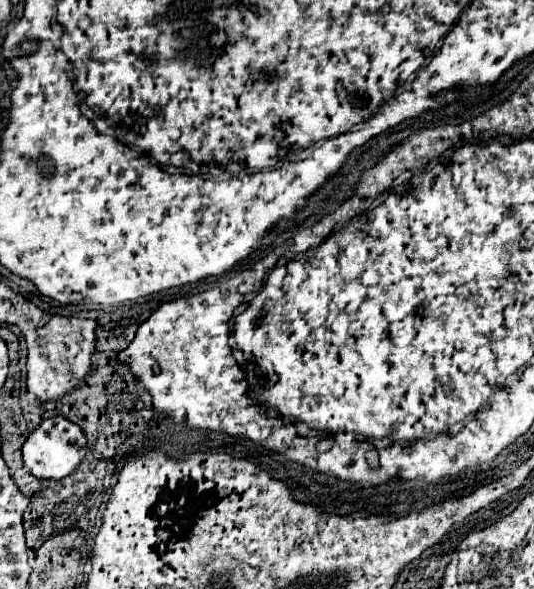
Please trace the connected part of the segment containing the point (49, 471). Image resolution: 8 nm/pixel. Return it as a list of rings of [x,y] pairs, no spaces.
[[[63,416],[49,418],[41,422],[23,444],[23,466],[31,472],[31,476],[41,480],[63,480],[67,478],[85,458],[87,454],[87,438],[83,430],[69,422]]]

